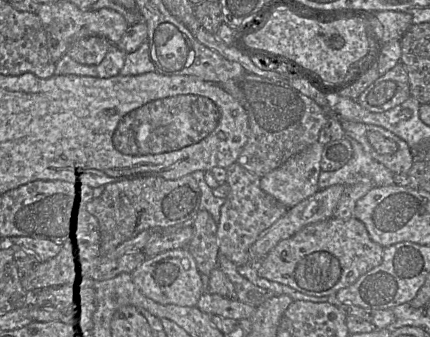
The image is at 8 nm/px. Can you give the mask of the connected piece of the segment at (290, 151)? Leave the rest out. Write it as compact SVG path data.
M244 72L220 85L241 104L249 119L249 138L236 163L259 177L317 142L320 130L328 119L326 109L293 88L289 82L271 81Z

